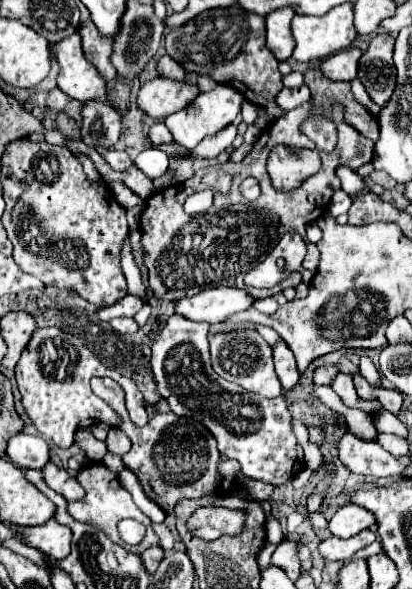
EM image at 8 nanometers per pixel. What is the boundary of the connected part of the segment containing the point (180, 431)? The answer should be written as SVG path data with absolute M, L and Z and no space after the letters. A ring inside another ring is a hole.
M95 376L91 380L91 388L123 418L123 424L119 428L129 436L133 444L133 454L137 456L137 462L133 462L133 474L137 474L145 494L153 502L157 502L167 514L173 512L177 500L201 498L217 488L219 482L217 464L221 462L221 454L217 450L215 438L203 424L191 418L179 418L173 412L169 412L169 414L155 414L143 428L139 428L129 420L125 408L125 394L119 384L115 384L111 378Z

